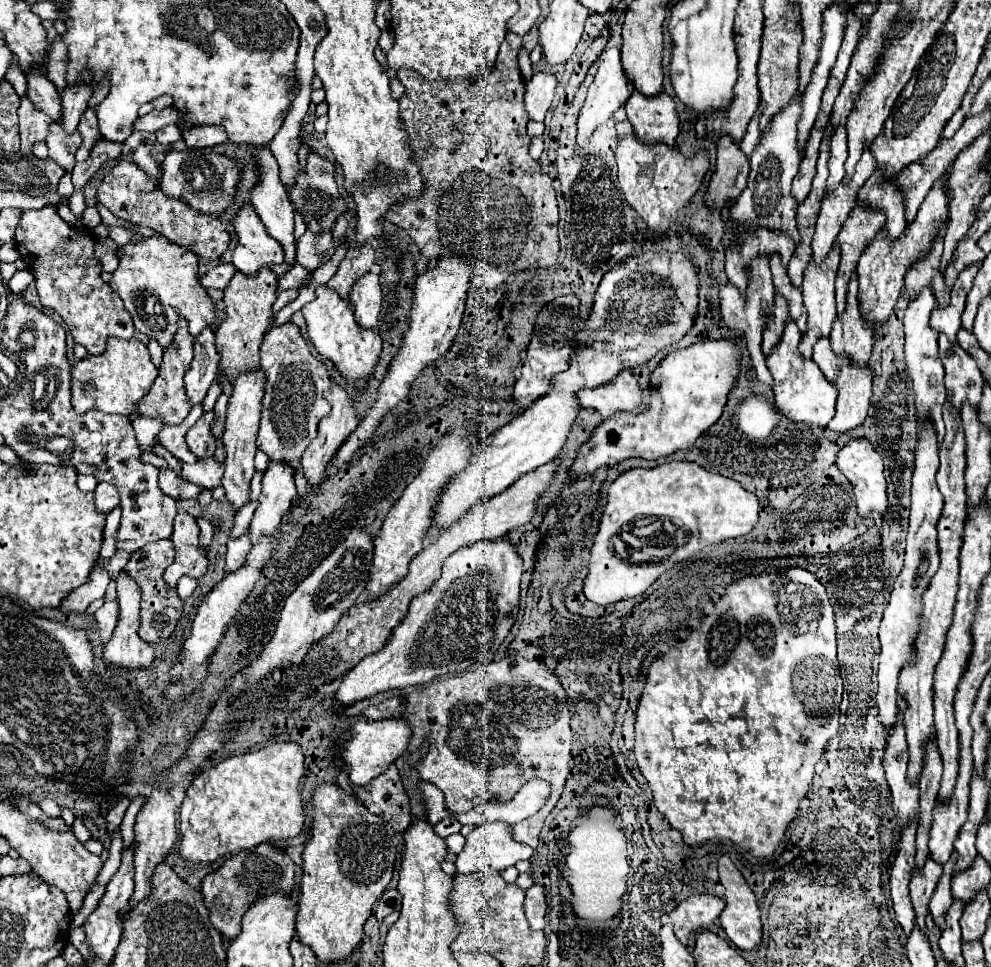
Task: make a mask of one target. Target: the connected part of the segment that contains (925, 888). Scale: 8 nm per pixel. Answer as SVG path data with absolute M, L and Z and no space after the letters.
M927 857L925 865L921 869L913 869L913 879L911 879L911 899L913 899L913 907L917 913L917 925L921 927L921 931L925 931L925 915L929 909L929 901L931 895L937 887L939 875L941 875L941 865L937 865L937 861L933 861L931 857Z

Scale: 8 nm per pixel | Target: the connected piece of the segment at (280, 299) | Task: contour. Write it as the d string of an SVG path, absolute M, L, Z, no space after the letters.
M287 289L287 291L281 291L281 293L277 295L275 305L273 305L273 313L277 315L277 313L279 313L279 309L283 309L287 303L291 303L297 295L299 295L299 291L297 291L297 289Z

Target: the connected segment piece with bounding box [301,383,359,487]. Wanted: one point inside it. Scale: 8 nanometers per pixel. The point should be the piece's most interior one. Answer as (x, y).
(333, 430)

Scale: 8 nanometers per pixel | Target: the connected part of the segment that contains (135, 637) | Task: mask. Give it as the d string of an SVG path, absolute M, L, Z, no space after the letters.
M121 571L115 579L117 583L117 599L119 599L119 619L117 619L117 627L111 635L111 639L105 643L105 663L113 665L113 667L123 667L123 669L143 669L143 667L151 667L155 651L149 643L145 643L139 637L139 603L141 603L141 589L137 585L137 581L133 581L133 577L129 577L125 571Z

